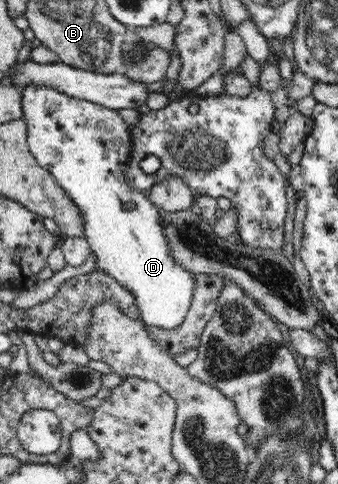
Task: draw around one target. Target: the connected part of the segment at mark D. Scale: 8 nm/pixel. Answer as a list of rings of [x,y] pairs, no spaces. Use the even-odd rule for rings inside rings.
[[[28,84],[28,86],[22,88],[21,109],[22,118],[26,123],[27,145],[30,153],[34,155],[34,159],[41,168],[44,168],[48,173],[52,174],[56,183],[66,192],[66,195],[72,200],[72,203],[76,205],[76,209],[81,215],[84,228],[83,237],[88,241],[91,254],[94,255],[95,258],[94,271],[106,273],[108,277],[112,277],[114,280],[118,281],[120,287],[128,290],[133,295],[136,305],[138,305],[139,320],[142,321],[146,328],[156,327],[156,329],[170,330],[179,327],[187,317],[190,305],[194,302],[196,294],[195,276],[197,273],[188,270],[186,266],[182,266],[179,262],[175,261],[171,246],[167,241],[168,235],[166,235],[166,231],[164,231],[163,211],[152,203],[150,191],[138,191],[138,189],[130,187],[130,183],[128,183],[128,174],[126,174],[126,170],[128,170],[128,166],[130,166],[130,162],[132,162],[132,150],[134,150],[132,126],[118,114],[117,110],[106,108],[95,102],[68,96],[63,92],[54,90],[51,86],[42,86],[41,84]]]

